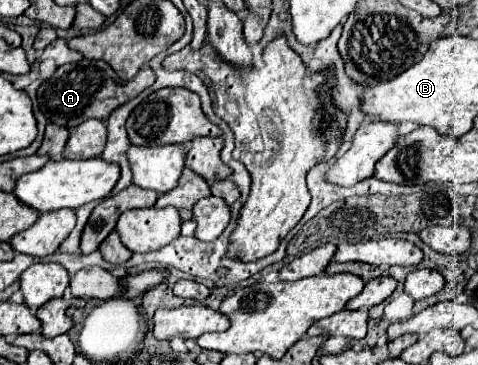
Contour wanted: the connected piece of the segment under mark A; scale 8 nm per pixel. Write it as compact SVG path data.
M82 59L78 63L68 63L64 67L58 67L56 73L42 81L38 87L38 107L46 115L46 119L60 127L76 127L86 119L106 119L116 107L128 103L140 91L150 87L154 83L154 73L150 67L136 73L136 77L128 83L118 83L114 69L104 61L90 61Z

